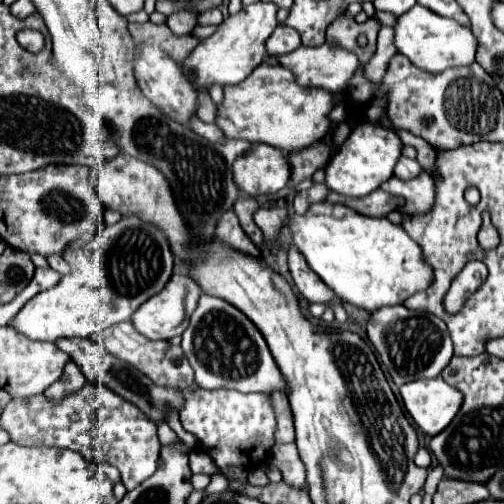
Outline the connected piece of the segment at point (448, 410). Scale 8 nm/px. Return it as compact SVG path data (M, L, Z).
M442 377L410 381L400 387L400 395L418 429L430 437L438 435L462 405L462 395Z

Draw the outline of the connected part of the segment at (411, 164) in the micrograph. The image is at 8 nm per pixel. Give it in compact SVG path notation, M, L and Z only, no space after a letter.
M402 157L402 159L398 161L396 169L394 169L394 175L400 177L400 179L412 179L412 177L416 177L418 173L420 173L420 165L418 165L418 161L408 159L408 157Z

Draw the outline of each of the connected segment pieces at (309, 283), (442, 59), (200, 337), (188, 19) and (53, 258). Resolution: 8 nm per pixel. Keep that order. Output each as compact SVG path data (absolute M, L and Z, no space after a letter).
M296 249L288 251L288 265L290 265L290 275L292 275L300 295L308 303L330 305L334 301L336 295L332 293L332 289L328 289L328 285L324 285L324 281L320 281L320 277L316 277L316 273L312 273L312 269L306 265L304 257Z
M414 5L410 11L396 19L394 45L398 53L406 55L412 63L430 73L440 73L458 65L472 65L476 55L476 37L468 27L462 27L452 19L444 19L430 9L424 9L422 5Z
M202 295L190 317L188 329L182 333L182 349L190 361L196 381L204 389L236 389L242 393L286 393L286 381L274 363L274 357L256 329L256 325L234 305Z
M182 11L182 13L172 13L166 21L166 25L170 27L170 31L174 35L190 35L192 29L196 27L196 13L192 11Z
M48 255L46 257L46 261L48 261L48 265L54 269L54 271L58 271L60 275L66 275L66 273L70 273L70 269L68 269L68 263L60 257L60 255Z

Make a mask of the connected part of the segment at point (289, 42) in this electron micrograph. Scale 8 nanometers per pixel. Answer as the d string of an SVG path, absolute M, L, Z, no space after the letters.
M280 25L266 41L266 57L276 59L284 53L294 51L296 47L300 47L300 35L294 29Z

